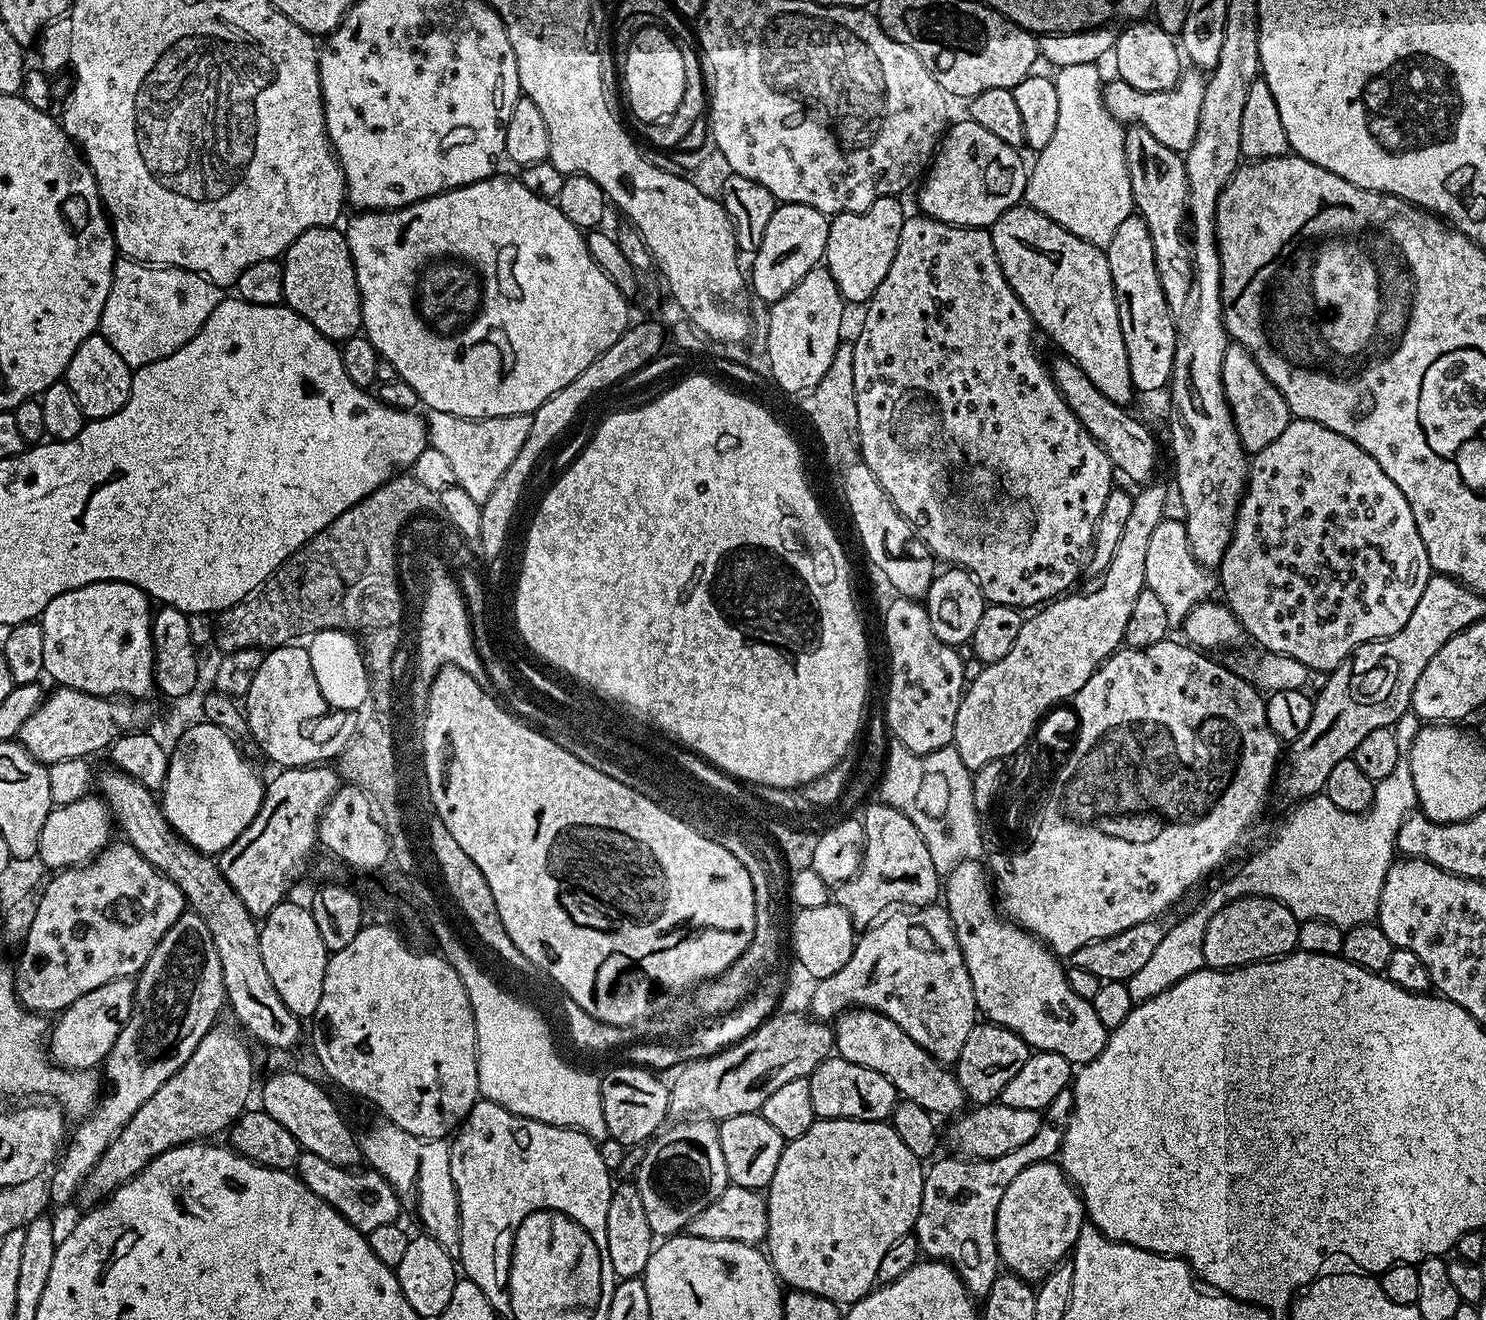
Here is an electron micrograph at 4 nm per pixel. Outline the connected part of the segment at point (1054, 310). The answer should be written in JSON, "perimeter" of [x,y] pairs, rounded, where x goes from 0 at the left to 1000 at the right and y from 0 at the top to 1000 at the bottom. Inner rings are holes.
{"perimeter":[[[688,153],[684,154],[681,158],[676,159],[676,161],[666,172],[668,183],[669,183],[669,192],[672,195],[672,198],[674,202],[674,208],[680,214],[680,217],[682,220],[682,223],[688,229],[688,232],[690,232],[690,235],[693,238],[695,246],[698,249],[700,248],[711,261],[713,266],[717,270],[719,270],[725,277],[731,283],[731,286],[734,286],[734,289],[736,289],[736,292],[739,296],[747,302],[747,305],[754,308],[761,307],[762,300],[763,301],[763,295],[762,287],[760,286],[760,271],[758,271],[758,259],[755,256],[755,244],[752,241],[752,229],[751,228],[751,220],[750,220],[750,214],[747,211],[747,198],[746,198],[746,192],[744,189],[737,188],[734,183],[731,183],[728,180],[725,180],[723,177],[720,177],[720,174],[717,174],[715,171],[712,171],[712,168],[709,168],[707,165],[704,165],[704,162],[701,162],[699,159],[692,157]]]}

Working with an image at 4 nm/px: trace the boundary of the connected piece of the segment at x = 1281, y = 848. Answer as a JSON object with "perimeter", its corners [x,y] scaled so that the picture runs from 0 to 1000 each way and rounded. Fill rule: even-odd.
{"perimeter":[[[943,577],[933,586],[933,589],[925,592],[926,598],[923,609],[919,615],[906,615],[900,614],[898,608],[890,602],[876,605],[875,609],[867,618],[867,622],[861,627],[861,631],[851,641],[849,645],[845,645],[827,667],[824,667],[803,691],[799,691],[789,703],[784,705],[782,714],[777,719],[777,723],[758,742],[760,756],[763,759],[773,758],[782,750],[787,750],[790,744],[795,744],[798,738],[803,738],[807,733],[811,733],[810,729],[810,708],[814,695],[822,689],[829,682],[834,682],[835,679],[854,679],[859,682],[873,698],[888,697],[898,702],[905,705],[920,700],[926,697],[926,690],[929,686],[930,668],[934,661],[935,656],[938,654],[939,645],[939,633],[943,623],[954,611],[952,589],[949,586],[947,577]]]}

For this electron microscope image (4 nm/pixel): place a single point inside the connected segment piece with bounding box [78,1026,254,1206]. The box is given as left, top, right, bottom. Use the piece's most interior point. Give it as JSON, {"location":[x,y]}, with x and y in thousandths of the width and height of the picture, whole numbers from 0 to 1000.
{"location":[141,827]}

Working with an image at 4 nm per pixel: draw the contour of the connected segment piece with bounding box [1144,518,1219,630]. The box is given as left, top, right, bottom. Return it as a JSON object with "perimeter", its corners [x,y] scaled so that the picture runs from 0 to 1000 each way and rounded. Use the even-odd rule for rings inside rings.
{"perimeter":[[[784,392],[779,396],[774,406],[773,415],[771,416],[771,445],[779,451],[784,460],[785,468],[788,477],[793,477],[798,465],[805,458],[814,454],[820,446],[820,437],[816,431],[810,430],[803,421],[800,415],[799,405],[795,393]]]}

